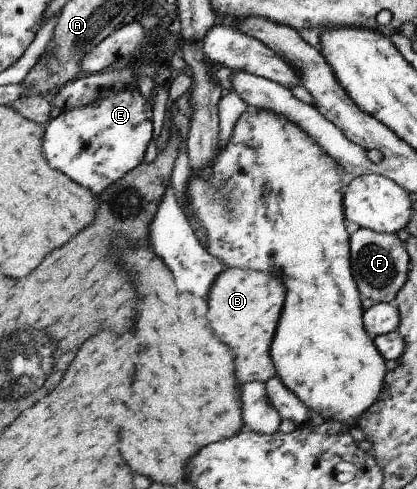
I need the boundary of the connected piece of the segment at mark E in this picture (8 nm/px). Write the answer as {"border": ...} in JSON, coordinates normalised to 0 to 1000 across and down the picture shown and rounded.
{"border":[[[245,180],[221,211],[151,223],[106,258],[98,307],[122,344],[151,352],[163,366],[204,382],[218,397],[245,397],[266,374],[293,364],[345,327],[345,311],[362,286],[362,217],[329,180]]]}

